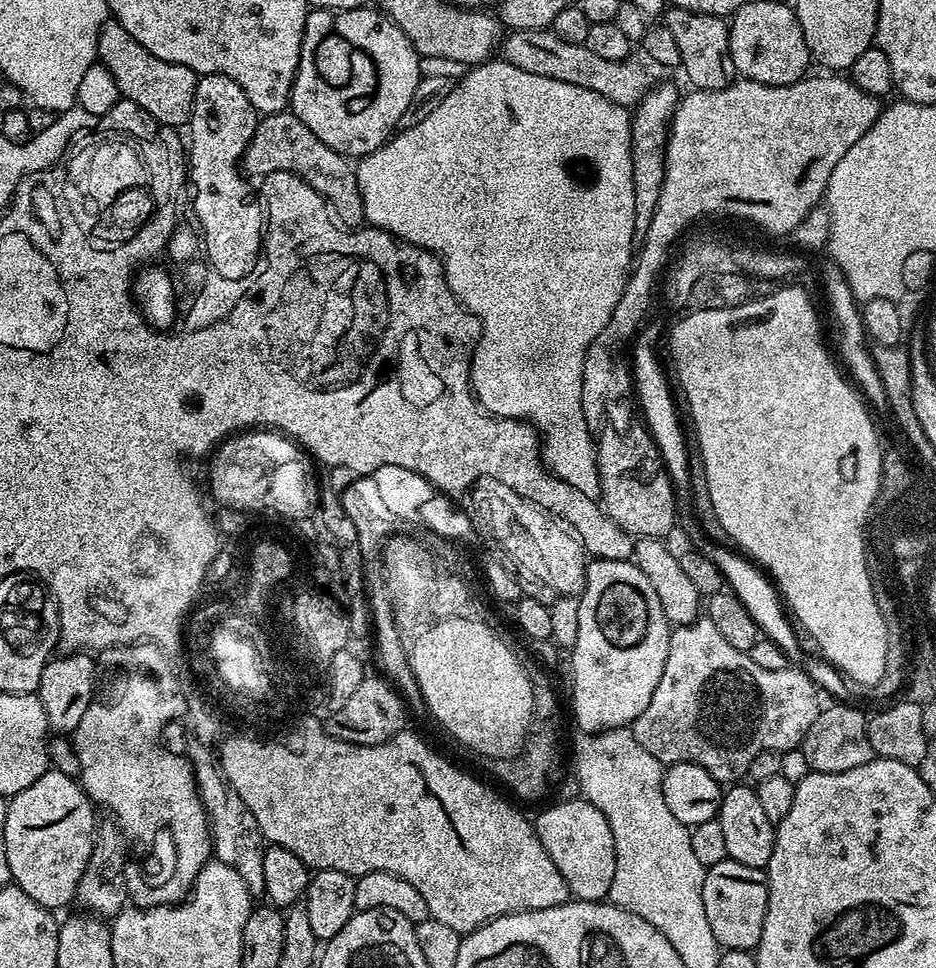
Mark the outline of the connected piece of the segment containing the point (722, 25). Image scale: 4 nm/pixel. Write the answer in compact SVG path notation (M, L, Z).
M672 6L667 9L666 23L670 34L674 34L674 39L678 41L680 68L688 75L693 89L722 90L732 85L738 73L734 66L734 58L730 58L729 21L725 17Z

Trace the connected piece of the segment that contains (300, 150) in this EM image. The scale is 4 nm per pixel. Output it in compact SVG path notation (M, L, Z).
M290 110L261 115L250 142L244 147L242 168L249 177L263 178L275 172L289 172L302 178L319 196L329 201L331 207L344 215L343 223L355 230L365 223L364 198L360 193L353 161L342 152L335 152L322 142Z

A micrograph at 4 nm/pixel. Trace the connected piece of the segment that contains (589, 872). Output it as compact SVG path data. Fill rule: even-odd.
M583 798L564 800L561 804L552 804L534 816L534 827L542 846L546 846L546 854L550 854L550 862L558 866L558 874L566 882L569 893L578 900L603 901L614 882L614 866L616 851L614 850L614 834L610 834L610 822L592 803Z

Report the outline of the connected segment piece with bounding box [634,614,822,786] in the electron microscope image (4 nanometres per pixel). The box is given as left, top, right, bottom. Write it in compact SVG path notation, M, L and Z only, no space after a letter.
M707 614L692 624L681 624L671 629L668 638L666 666L650 706L634 725L638 742L661 766L695 764L711 774L713 781L728 786L747 777L750 758L759 752L781 753L789 748L800 748L804 735L814 726L822 711L821 693L801 668L789 666L782 670L765 670L757 666L746 652L734 650L722 633L710 622Z

